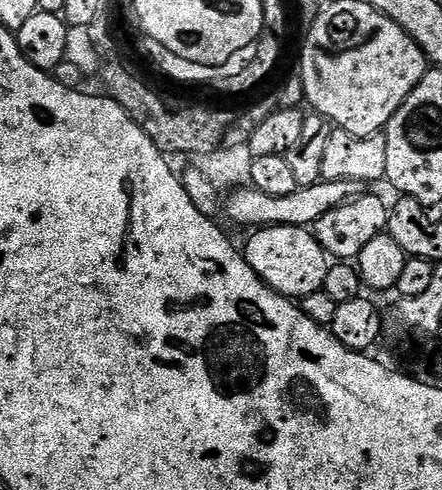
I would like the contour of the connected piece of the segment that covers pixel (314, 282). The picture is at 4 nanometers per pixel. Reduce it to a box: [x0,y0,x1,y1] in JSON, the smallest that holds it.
[242,226,330,300]

